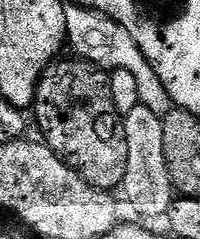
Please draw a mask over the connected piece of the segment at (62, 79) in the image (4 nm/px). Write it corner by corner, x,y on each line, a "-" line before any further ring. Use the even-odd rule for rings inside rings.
63,57
43,72
33,104
47,146
89,185
106,192
124,182
127,163
127,140
111,85
102,67
94,67
84,59

